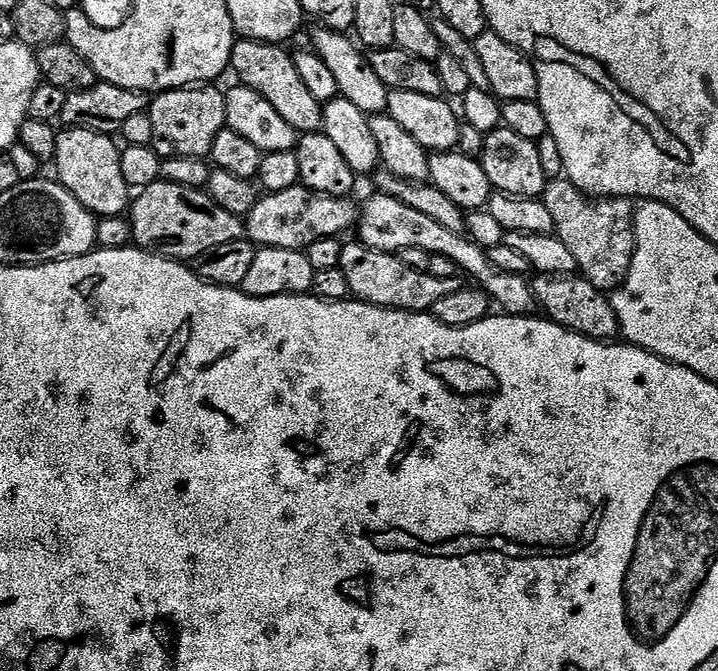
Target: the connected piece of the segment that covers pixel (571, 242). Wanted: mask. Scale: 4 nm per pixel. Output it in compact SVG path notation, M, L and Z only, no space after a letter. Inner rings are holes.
M567 178L549 179L542 199L554 217L555 235L566 242L570 254L574 254L579 275L605 294L621 287L636 249L636 204L628 198L590 197Z

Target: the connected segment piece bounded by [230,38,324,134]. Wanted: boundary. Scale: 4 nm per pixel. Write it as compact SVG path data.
M237 39L232 50L231 71L236 71L236 76L241 85L266 98L290 126L298 134L305 132L318 132L324 127L324 105L310 94L310 89L302 83L301 76L298 75L293 53L287 52L287 47L279 44L267 44L257 40Z

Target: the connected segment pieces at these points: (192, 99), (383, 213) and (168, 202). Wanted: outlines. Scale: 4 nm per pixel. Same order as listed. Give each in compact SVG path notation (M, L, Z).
M193 86L164 91L147 105L150 126L154 126L150 147L162 158L208 158L212 155L214 140L226 127L226 102L224 92L216 86Z
M372 194L372 197L359 209L359 232L359 243L365 244L367 248L373 248L374 251L403 254L406 250L426 250L433 256L450 258L450 262L454 262L465 277L473 276L477 280L473 281L488 293L495 307L496 304L500 307L497 309L501 313L509 316L531 316L537 311L538 305L532 289L532 280L527 275L503 272L496 268L489 253L464 232L446 230L446 226L434 222L434 218L429 218L427 214L421 214L413 207L398 202L398 198Z
M159 180L139 189L137 196L140 197L137 200L135 197L130 204L132 239L135 247L144 252L153 252L155 256L166 256L170 260L194 262L202 254L206 254L206 250L214 250L214 246L223 246L225 242L245 239L245 221L241 217L230 214L230 210L222 210L222 206L218 206L218 202L209 198L207 191Z

